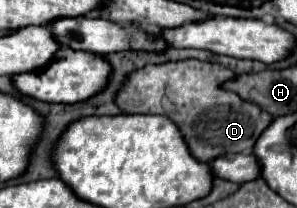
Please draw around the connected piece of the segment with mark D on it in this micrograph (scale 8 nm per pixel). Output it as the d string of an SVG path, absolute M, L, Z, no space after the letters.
M199 59L145 65L127 75L123 87L117 91L115 105L123 113L169 115L197 161L211 161L225 153L249 153L273 117L257 109L257 105L239 99L237 93L219 87L231 77L235 77L231 69Z

